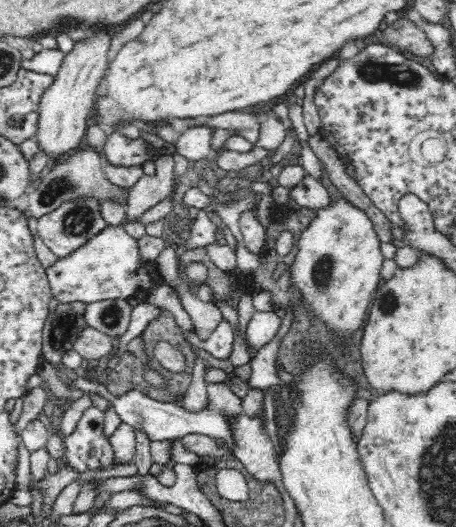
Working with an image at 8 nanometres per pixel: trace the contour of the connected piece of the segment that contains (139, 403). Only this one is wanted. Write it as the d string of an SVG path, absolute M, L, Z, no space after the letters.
M80 375L71 382L76 389L85 393L91 391L110 401L122 421L129 423L131 426L145 427L151 440L178 439L187 434L202 434L216 441L219 440L225 448L229 448L234 453L239 448L239 441L237 441L237 435L235 435L235 424L245 414L245 410L243 410L241 400L230 391L225 383L207 386L205 404L195 411L185 408L185 405L153 400L136 390L131 390L122 397L114 397L107 388L103 390L103 386L99 386L97 382Z

